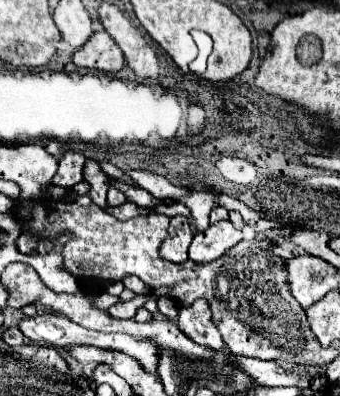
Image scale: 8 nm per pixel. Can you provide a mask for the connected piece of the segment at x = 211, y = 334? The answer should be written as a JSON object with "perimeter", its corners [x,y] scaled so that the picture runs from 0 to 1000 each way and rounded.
{"perimeter":[[[579,755],[568,770],[532,775],[526,801],[521,801],[521,826],[585,871],[603,871],[621,881],[662,876],[662,861],[656,861],[644,831],[621,811],[615,760],[603,760],[603,755]]]}

